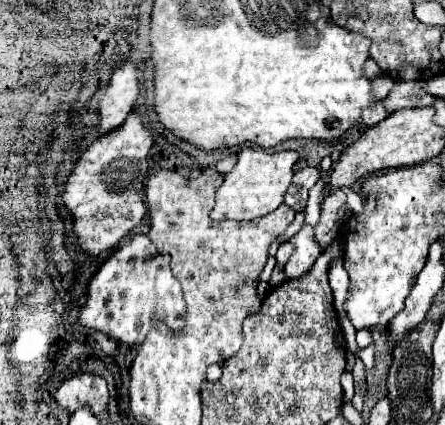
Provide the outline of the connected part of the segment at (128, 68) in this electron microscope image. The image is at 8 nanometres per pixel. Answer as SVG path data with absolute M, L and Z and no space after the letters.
M127 62L111 74L109 88L99 102L99 112L101 112L99 132L101 134L121 126L127 114L133 110L135 100L139 96L139 74L137 72L139 72L137 64Z

